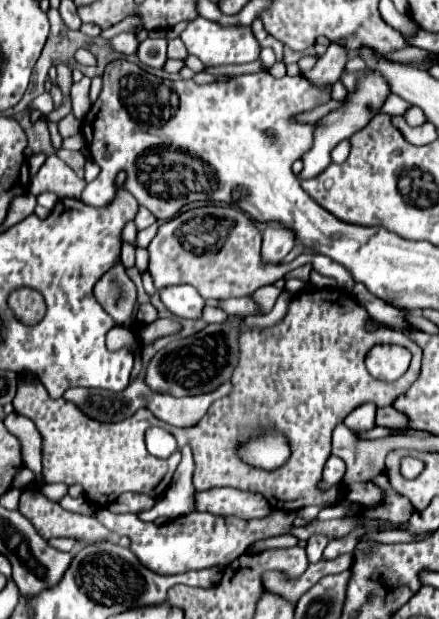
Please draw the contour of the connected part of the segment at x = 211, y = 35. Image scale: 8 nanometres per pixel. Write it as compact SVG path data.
M197 17L189 23L189 27L181 33L181 41L187 45L188 53L198 57L206 66L252 62L259 59L261 53L261 45L255 39L251 27L239 27L239 25L225 27L217 21L209 21L203 17Z

